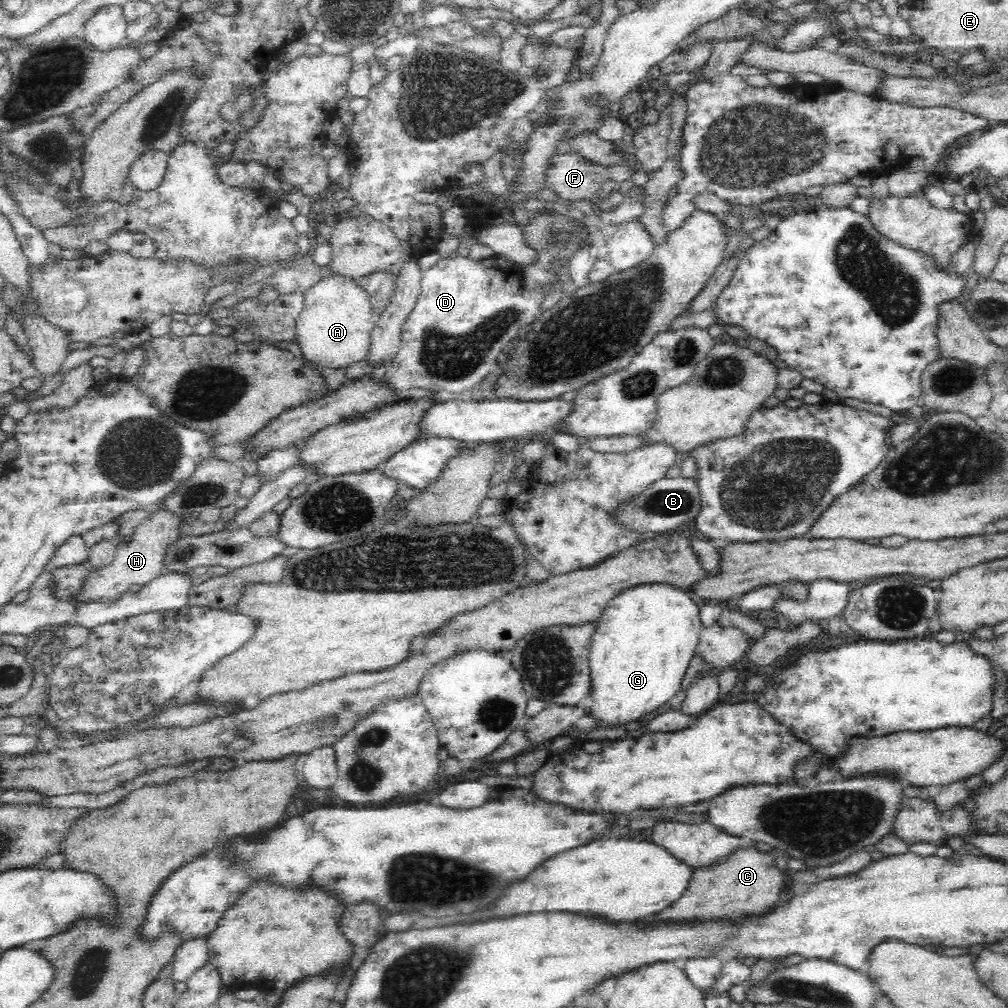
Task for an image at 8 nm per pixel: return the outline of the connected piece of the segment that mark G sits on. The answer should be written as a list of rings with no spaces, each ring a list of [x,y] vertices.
[[[645,583],[628,589],[622,590],[615,598],[607,605],[604,613],[598,618],[598,627],[595,628],[591,638],[591,650],[589,653],[589,669],[591,672],[591,696],[593,697],[593,705],[591,706],[590,714],[592,717],[600,721],[605,721],[610,724],[625,724],[630,721],[641,719],[647,713],[662,706],[663,704],[674,698],[678,692],[682,692],[680,685],[684,680],[686,668],[690,661],[694,658],[696,648],[699,643],[699,634],[703,630],[702,618],[700,618],[700,606],[702,601],[696,597],[691,590],[682,589],[680,586],[672,585],[672,583]]]

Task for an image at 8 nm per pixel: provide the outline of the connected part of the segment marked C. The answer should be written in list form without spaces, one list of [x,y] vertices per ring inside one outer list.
[[[756,842],[750,846],[734,848],[728,856],[714,860],[704,866],[693,867],[694,874],[688,885],[688,892],[682,894],[676,904],[664,908],[664,912],[656,914],[664,920],[708,920],[718,916],[733,916],[740,914],[760,914],[772,908],[776,902],[782,900],[785,891],[785,872],[776,864],[776,858],[771,852],[759,850]]]

